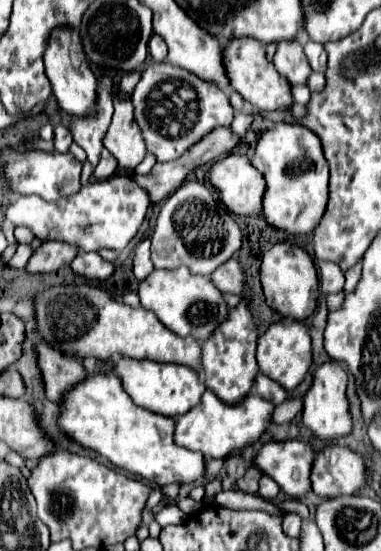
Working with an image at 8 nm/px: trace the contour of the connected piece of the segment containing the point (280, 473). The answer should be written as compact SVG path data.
M268 441L260 447L254 457L254 465L262 475L272 477L284 493L300 497L308 493L310 487L310 465L314 461L314 451L310 443L292 441Z

